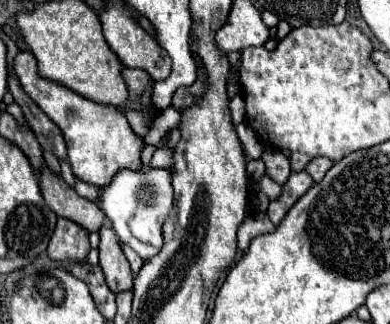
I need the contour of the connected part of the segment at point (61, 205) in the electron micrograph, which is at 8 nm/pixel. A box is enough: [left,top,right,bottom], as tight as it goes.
[40,167,104,233]

